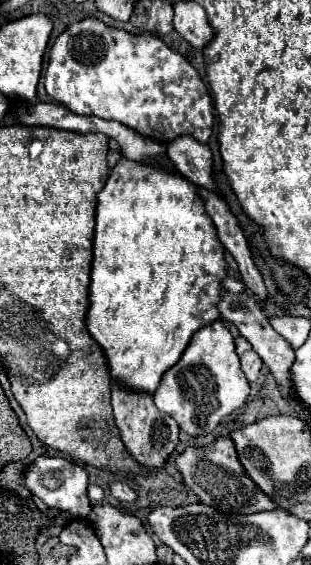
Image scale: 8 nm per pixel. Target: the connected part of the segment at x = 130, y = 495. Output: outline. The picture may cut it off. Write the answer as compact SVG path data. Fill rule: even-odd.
M114 482L112 486L110 486L110 490L112 490L112 494L118 498L118 500L124 500L124 502L134 502L138 496L136 496L136 492L128 486L128 484L124 484L124 482Z

